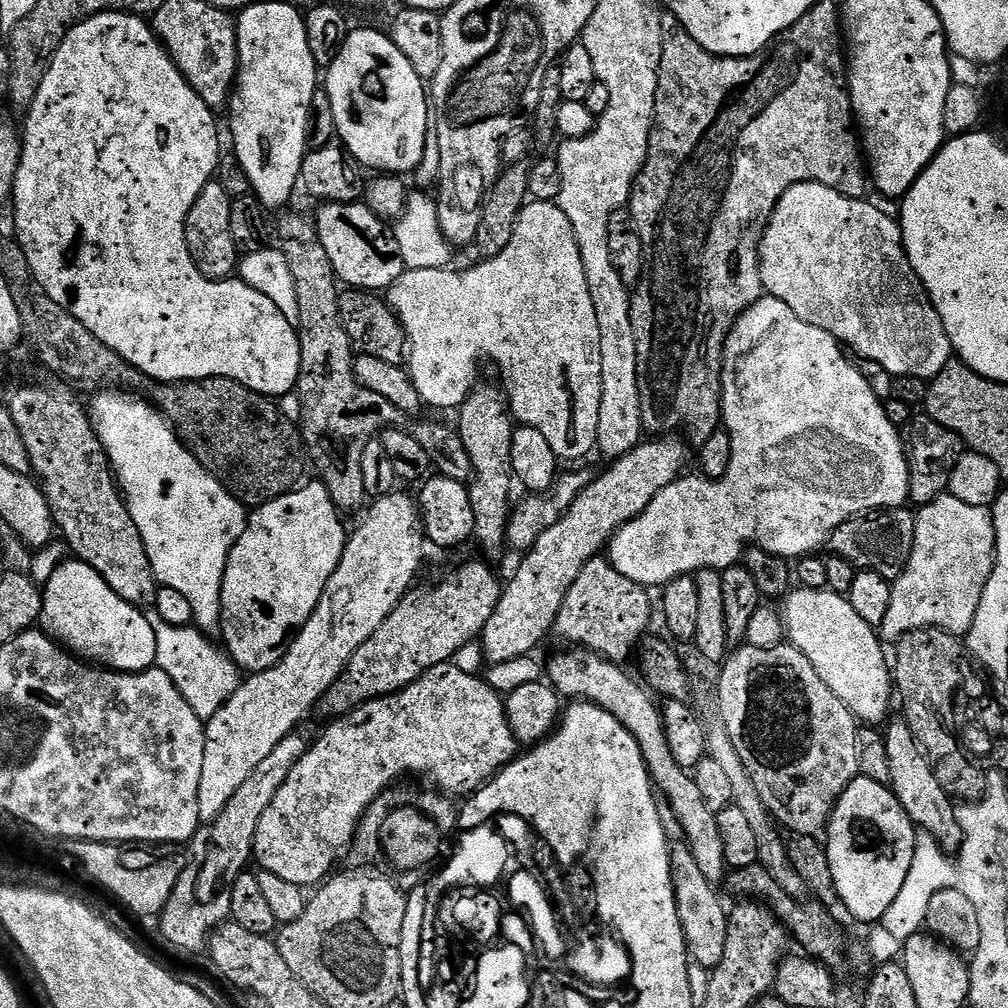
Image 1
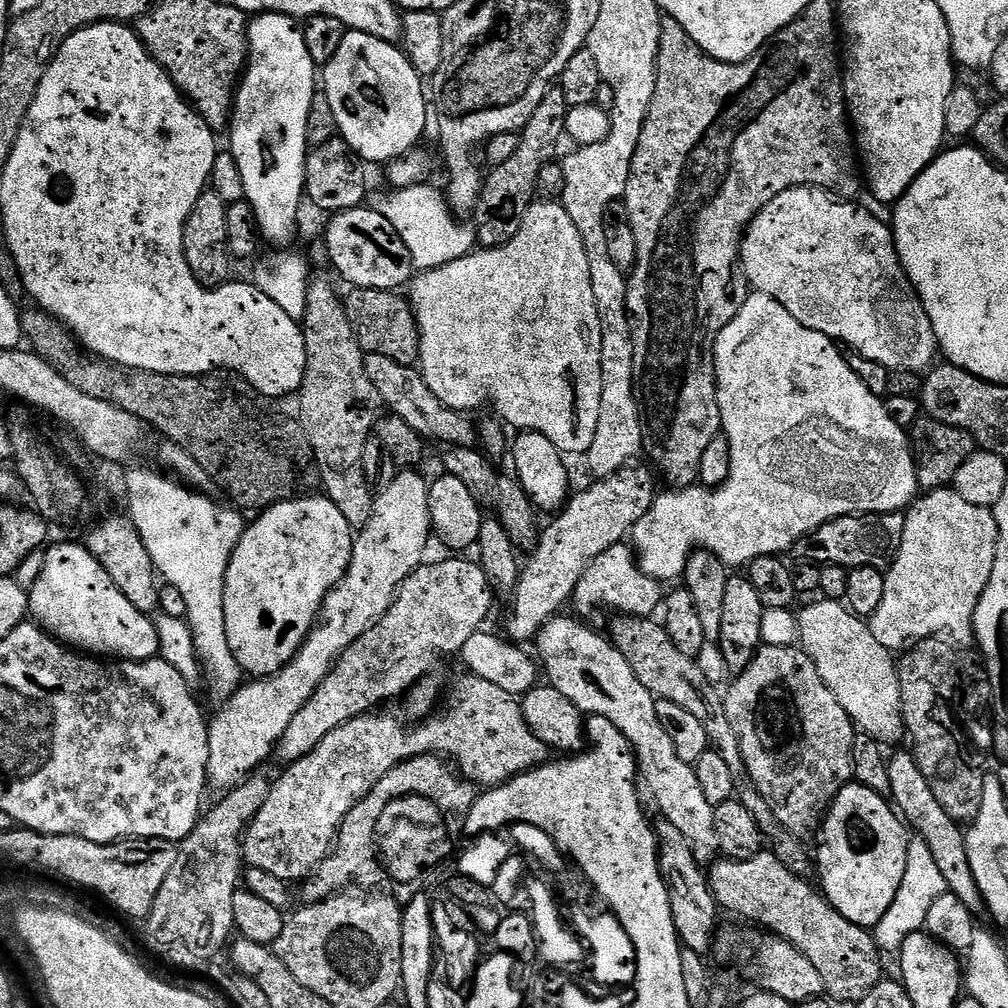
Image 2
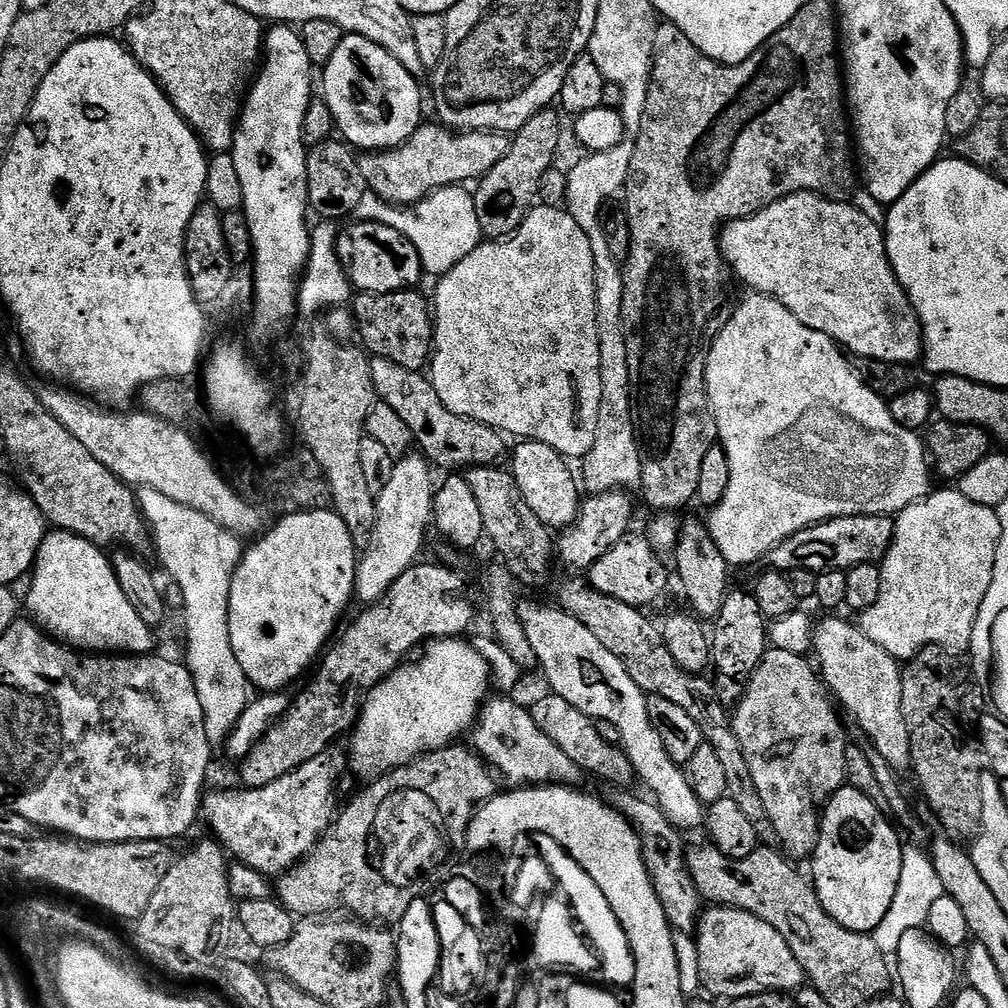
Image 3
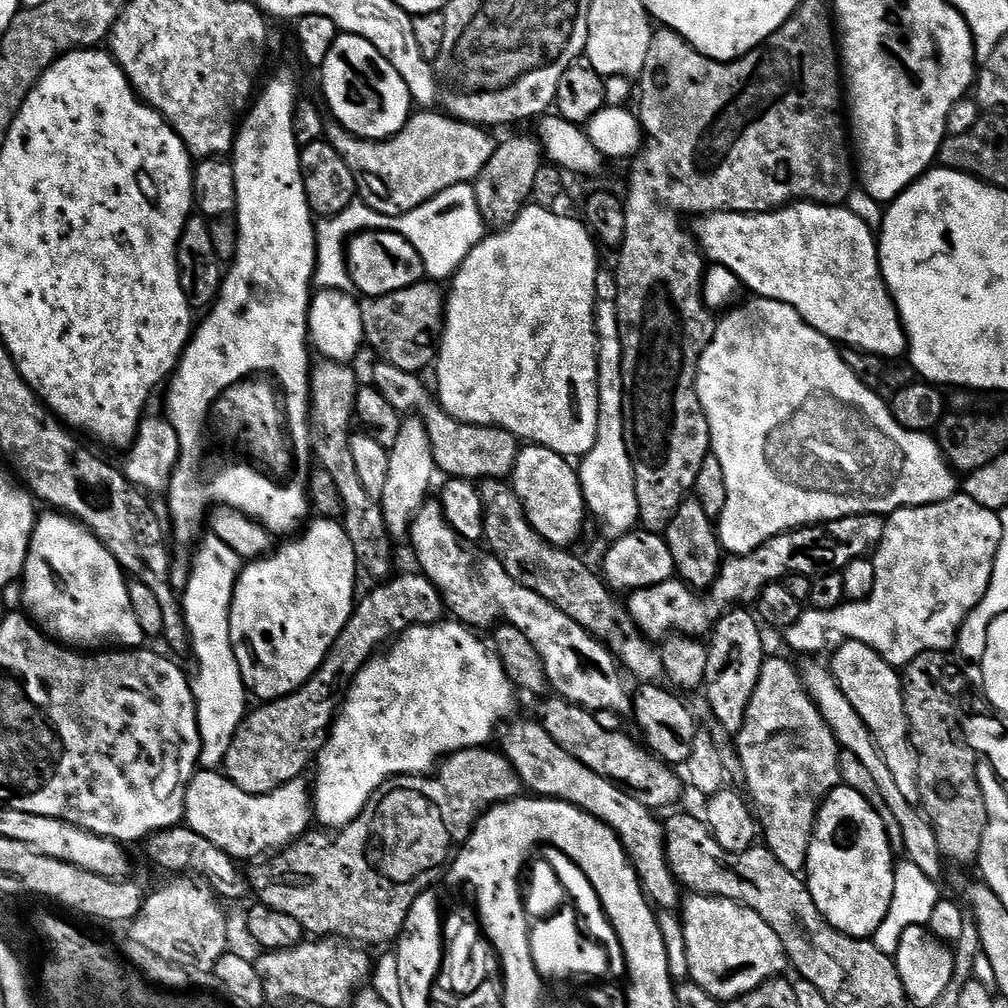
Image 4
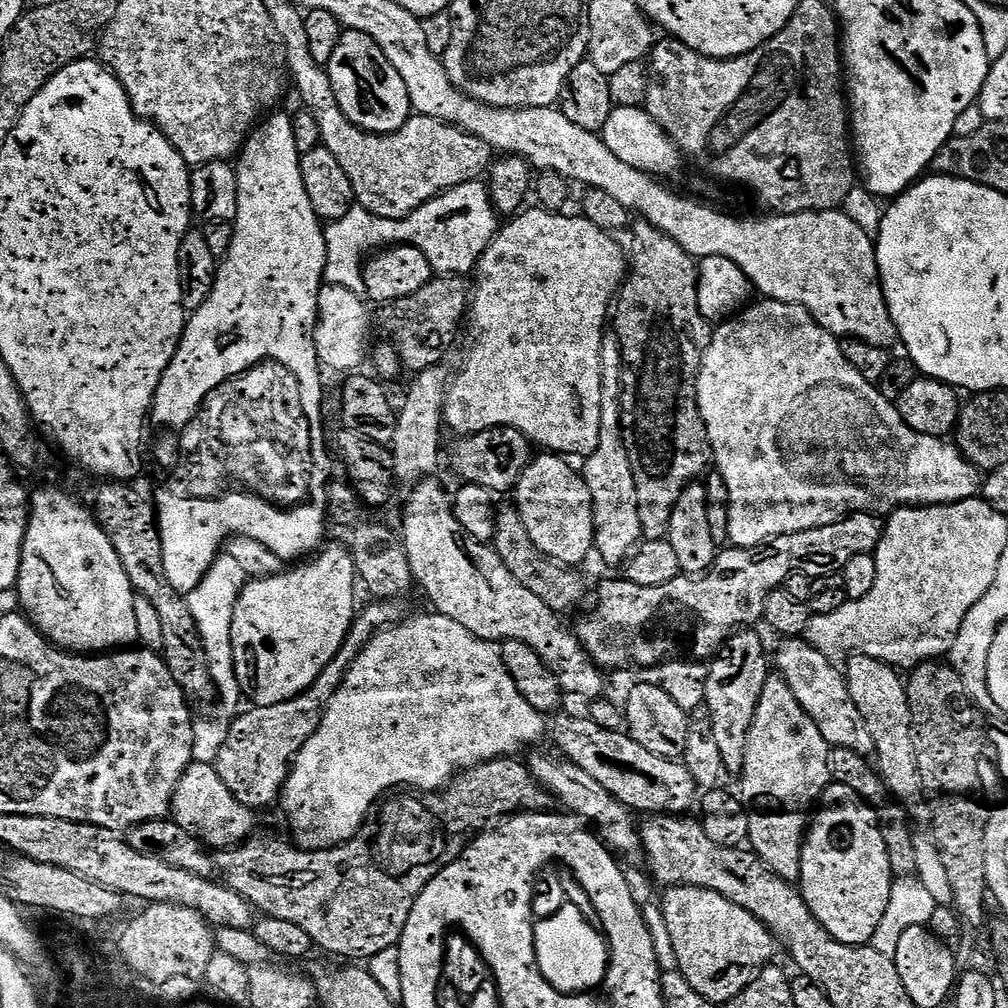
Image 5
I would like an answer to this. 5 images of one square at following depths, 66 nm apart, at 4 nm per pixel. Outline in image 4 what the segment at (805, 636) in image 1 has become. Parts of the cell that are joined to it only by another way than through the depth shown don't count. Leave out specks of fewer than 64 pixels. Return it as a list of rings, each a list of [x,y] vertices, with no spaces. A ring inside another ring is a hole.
[[[853,640],[844,641],[831,653],[830,659],[832,677],[838,682],[842,694],[846,694],[850,706],[854,706],[858,718],[862,718],[862,722],[870,730],[872,741],[878,746],[878,754],[882,754],[894,783],[900,787],[900,792],[907,800],[919,801],[920,756],[914,750],[912,735],[908,729],[901,673],[886,663],[877,652]]]

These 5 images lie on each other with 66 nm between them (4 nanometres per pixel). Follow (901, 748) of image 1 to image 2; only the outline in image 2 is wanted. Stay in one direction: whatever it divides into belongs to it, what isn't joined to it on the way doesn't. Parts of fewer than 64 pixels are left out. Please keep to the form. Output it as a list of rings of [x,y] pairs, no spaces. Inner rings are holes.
[[[911,751],[896,752],[887,757],[888,777],[890,778],[890,800],[897,812],[901,813],[907,827],[919,836],[919,839],[930,846],[930,858],[937,877],[944,879],[943,887],[962,898],[973,914],[985,911],[986,905],[978,890],[978,882],[974,878],[974,870],[970,866],[968,853],[968,837],[965,829],[957,820],[950,818],[946,810],[942,810],[938,798],[934,798],[934,790],[930,790],[930,782],[926,782],[926,774],[918,770],[918,762]]]

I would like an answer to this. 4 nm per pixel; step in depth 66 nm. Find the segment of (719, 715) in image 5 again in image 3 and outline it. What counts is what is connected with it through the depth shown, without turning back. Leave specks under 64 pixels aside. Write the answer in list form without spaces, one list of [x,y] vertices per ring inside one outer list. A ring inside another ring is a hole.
[[[731,589],[710,632],[713,667],[718,668],[714,683],[719,700],[725,706],[739,703],[752,672],[760,665],[768,649],[768,622],[758,607],[755,593]]]

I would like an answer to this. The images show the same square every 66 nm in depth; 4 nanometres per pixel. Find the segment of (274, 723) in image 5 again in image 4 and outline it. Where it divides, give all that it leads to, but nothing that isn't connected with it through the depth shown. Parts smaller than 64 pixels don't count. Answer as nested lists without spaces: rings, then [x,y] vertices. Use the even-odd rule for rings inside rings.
[[[418,572],[398,576],[381,583],[384,585],[357,603],[343,634],[328,651],[324,665],[298,691],[281,700],[261,703],[256,706],[260,708],[253,707],[244,717],[234,742],[230,742],[222,769],[223,775],[234,782],[238,790],[262,796],[286,786],[292,780],[301,779],[304,771],[313,767],[348,688],[362,666],[407,629],[420,624],[439,623],[443,619],[442,614],[446,610],[443,596],[432,582]]]

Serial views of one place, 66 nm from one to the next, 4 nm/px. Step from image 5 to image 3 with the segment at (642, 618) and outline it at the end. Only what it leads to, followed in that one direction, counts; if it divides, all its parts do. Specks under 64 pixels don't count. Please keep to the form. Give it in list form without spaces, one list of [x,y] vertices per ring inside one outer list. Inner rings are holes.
[[[839,516],[837,520],[823,520],[786,538],[768,553],[766,560],[775,571],[810,570],[817,574],[838,572],[859,564],[880,564],[890,550],[895,519],[891,516]]]

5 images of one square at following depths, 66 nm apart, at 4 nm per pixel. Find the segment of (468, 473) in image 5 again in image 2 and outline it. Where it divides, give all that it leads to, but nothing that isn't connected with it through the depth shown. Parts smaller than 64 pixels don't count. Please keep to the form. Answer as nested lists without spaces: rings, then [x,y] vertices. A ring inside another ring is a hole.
[[[367,354],[364,358],[366,374],[374,382],[374,390],[384,399],[391,415],[402,418],[406,426],[413,428],[425,442],[432,440],[448,448],[476,448],[478,428],[471,415],[455,412],[450,406],[434,398],[434,390],[426,386],[424,375],[411,364],[399,364],[394,358],[385,358],[383,354]]]

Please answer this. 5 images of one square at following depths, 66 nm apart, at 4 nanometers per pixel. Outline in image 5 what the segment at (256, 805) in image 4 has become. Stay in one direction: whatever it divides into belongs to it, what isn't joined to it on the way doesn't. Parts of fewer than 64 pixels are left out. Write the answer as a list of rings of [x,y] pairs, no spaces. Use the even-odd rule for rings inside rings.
[[[189,764],[174,790],[170,816],[178,826],[182,826],[182,830],[186,830],[186,834],[198,838],[212,850],[234,848],[257,831],[257,813],[242,806],[242,802],[238,802],[238,798],[226,790],[226,782],[222,782],[215,767],[210,764]]]

